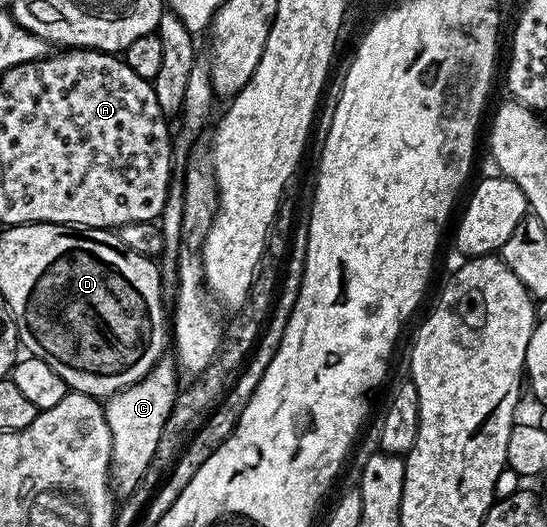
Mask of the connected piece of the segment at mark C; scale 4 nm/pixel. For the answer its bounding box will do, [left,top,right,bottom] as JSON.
[104,356,180,496]

